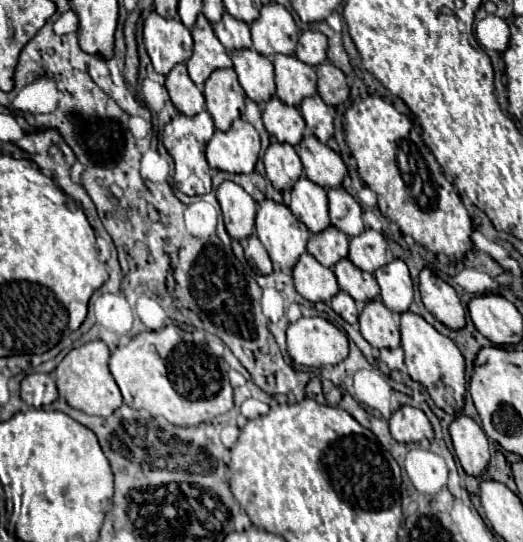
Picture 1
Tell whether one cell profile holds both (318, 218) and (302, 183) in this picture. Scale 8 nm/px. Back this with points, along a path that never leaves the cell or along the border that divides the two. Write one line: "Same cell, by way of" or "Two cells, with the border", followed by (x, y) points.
Same cell, by way of (319, 204)

